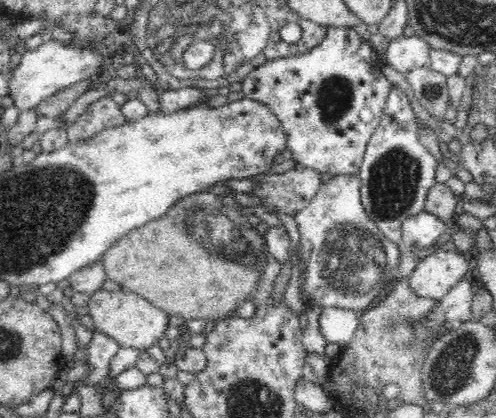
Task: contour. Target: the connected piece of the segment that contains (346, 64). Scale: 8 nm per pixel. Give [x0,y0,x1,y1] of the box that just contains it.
[242,27,393,176]

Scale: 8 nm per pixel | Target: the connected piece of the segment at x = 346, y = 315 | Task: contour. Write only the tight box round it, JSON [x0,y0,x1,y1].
[318,308,359,347]

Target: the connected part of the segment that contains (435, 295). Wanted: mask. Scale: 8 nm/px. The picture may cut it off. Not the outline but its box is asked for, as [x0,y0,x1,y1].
[408,248,469,302]

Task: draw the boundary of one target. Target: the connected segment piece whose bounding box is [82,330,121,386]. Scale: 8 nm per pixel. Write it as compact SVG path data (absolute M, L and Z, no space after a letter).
M100 330L93 331L93 338L88 344L89 364L92 368L83 386L95 386L101 383L110 374L110 362L116 356L120 344Z

